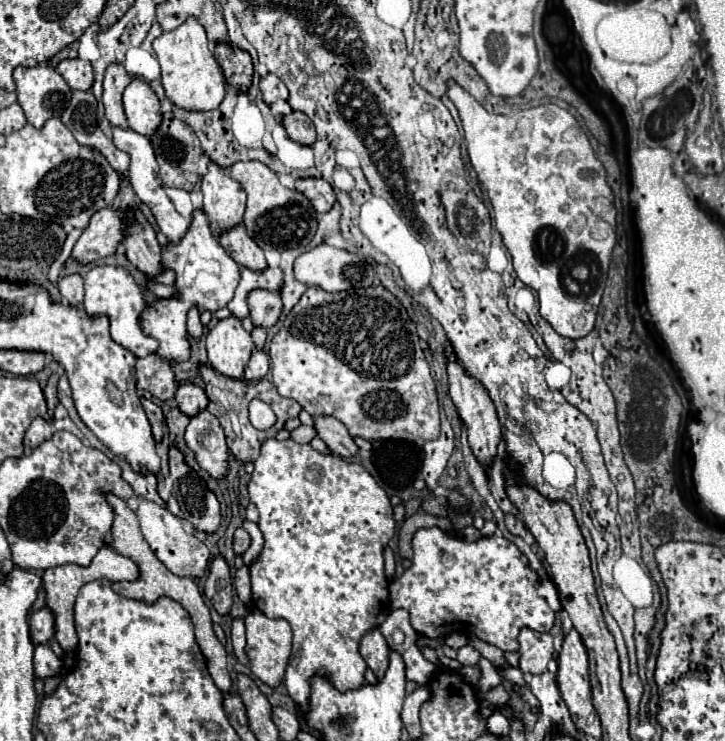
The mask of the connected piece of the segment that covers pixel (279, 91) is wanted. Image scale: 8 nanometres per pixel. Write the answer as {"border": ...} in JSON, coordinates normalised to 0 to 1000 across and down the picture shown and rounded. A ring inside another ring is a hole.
{"border":[[[370,99],[367,104],[359,107],[359,123],[364,128],[364,139],[378,139],[383,134],[397,134],[397,120],[394,115],[375,99]]]}

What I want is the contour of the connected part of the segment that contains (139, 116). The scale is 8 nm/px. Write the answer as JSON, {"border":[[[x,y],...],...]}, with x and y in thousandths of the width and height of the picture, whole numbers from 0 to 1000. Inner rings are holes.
{"border":[[[182,107],[179,115],[171,120],[168,136],[179,174],[199,185],[207,185],[207,179],[218,174],[218,163],[223,163],[221,136],[207,115],[201,109]]]}

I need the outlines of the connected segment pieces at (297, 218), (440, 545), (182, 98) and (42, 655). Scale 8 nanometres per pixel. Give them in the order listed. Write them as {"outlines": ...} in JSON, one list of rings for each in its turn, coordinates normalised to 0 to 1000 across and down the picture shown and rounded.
{"outlines":[[[[359,217],[323,220],[317,225],[317,239],[328,244],[342,260],[337,306],[356,333],[370,339],[370,336],[422,336],[428,331],[430,320],[436,317],[439,298],[433,279],[417,260],[392,252],[383,236]]],[[[590,711],[571,719],[568,741],[568,765],[560,768],[552,781],[538,787],[538,816],[541,822],[560,822],[566,827],[566,841],[577,854],[601,862],[621,854],[623,838],[651,838],[651,854],[665,865],[679,868],[692,879],[714,879],[714,852],[720,846],[731,846],[737,852],[761,849],[764,825],[756,819],[753,808],[739,800],[742,776],[720,754],[714,738],[695,727],[690,719],[648,733],[634,725],[618,725],[604,711]]],[[[268,23],[257,26],[240,42],[223,45],[218,53],[212,53],[210,63],[215,69],[215,77],[223,93],[223,115],[226,115],[229,131],[243,144],[257,150],[292,150],[306,139],[312,126],[312,109],[303,88],[290,72],[284,42]]],[[[50,870],[47,876],[47,906],[52,914],[63,916],[72,914],[83,906],[86,892],[72,881],[72,876],[66,870]]]]}

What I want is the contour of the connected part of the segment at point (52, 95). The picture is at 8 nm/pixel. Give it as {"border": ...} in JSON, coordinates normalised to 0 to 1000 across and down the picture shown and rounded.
{"border":[[[22,90],[19,112],[25,139],[41,169],[55,174],[63,161],[83,158],[97,139],[99,120],[74,90]]]}

